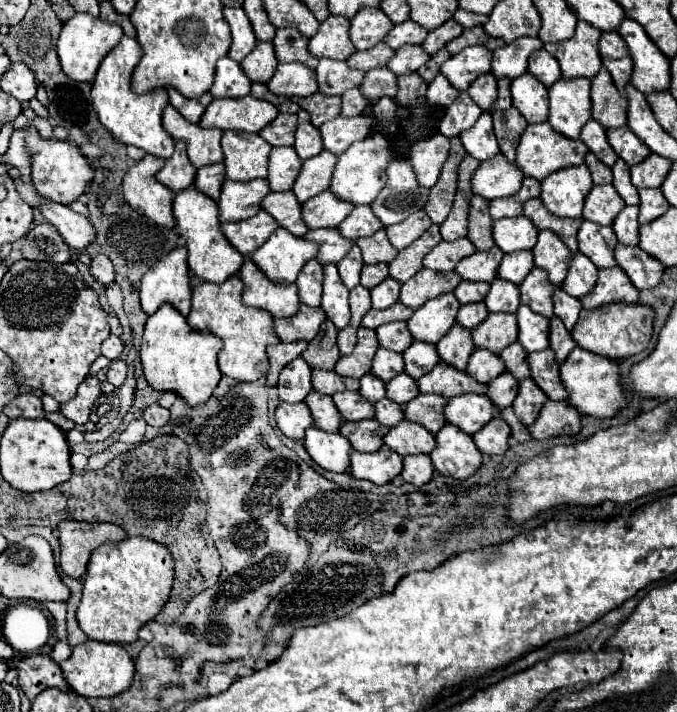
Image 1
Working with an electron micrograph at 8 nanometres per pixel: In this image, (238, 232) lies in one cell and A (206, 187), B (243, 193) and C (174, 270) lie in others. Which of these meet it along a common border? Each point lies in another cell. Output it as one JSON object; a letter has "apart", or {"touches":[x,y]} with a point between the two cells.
{"A":"apart","B":{"touches":[241,220]},"C":"apart"}

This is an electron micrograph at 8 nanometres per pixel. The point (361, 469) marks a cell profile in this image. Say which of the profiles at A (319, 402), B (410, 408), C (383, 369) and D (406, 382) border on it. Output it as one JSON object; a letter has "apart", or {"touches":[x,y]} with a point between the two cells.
{"A":"apart","B":"apart","C":"apart","D":"apart"}

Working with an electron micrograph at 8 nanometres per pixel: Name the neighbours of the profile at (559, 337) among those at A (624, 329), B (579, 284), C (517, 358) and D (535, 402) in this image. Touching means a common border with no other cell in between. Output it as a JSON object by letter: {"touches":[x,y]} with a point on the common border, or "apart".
{"A":{"touches":[573,338]},"B":"apart","C":"apart","D":"apart"}

